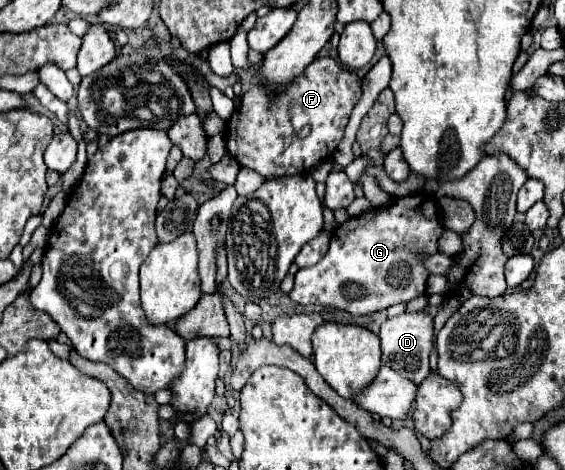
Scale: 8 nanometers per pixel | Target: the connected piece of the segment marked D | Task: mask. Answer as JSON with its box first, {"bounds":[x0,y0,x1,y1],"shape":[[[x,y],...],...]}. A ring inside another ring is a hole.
{"bounds":[378,312,434,382],"shape":[[[404,312],[400,316],[386,318],[378,336],[382,342],[382,362],[410,378],[410,382],[424,382],[424,378],[430,374],[428,358],[434,344],[434,318],[426,312]]]}

